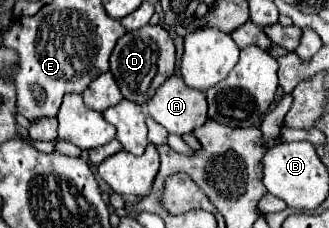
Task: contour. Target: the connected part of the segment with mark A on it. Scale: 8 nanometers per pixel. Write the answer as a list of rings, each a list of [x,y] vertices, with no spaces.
[[[170,76],[148,102],[148,114],[170,134],[190,134],[208,120],[206,94],[188,88],[180,76]]]

